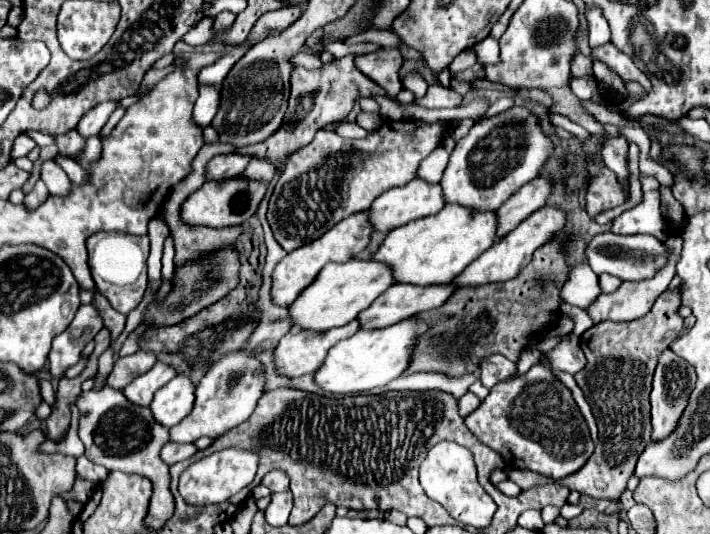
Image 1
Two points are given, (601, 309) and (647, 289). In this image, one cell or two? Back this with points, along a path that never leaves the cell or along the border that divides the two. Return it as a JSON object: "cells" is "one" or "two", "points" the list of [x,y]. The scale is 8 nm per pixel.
{"cells":"one","points":[[623,296]]}

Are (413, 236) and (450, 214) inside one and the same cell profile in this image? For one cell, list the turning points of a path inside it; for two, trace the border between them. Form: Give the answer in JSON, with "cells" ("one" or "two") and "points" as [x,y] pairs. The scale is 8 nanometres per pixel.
{"cells":"one","points":[[437,235]]}

